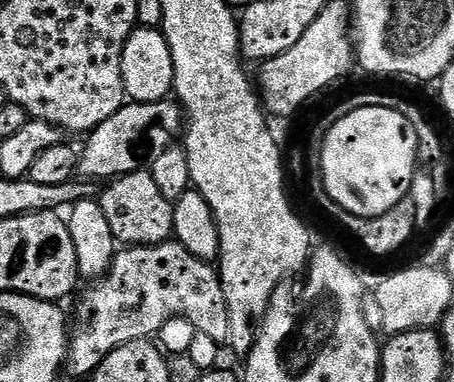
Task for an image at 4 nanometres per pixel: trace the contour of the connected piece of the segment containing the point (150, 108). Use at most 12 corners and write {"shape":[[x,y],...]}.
{"shape":[[176,100],[134,101],[84,138],[84,180],[152,163],[182,132]]}

